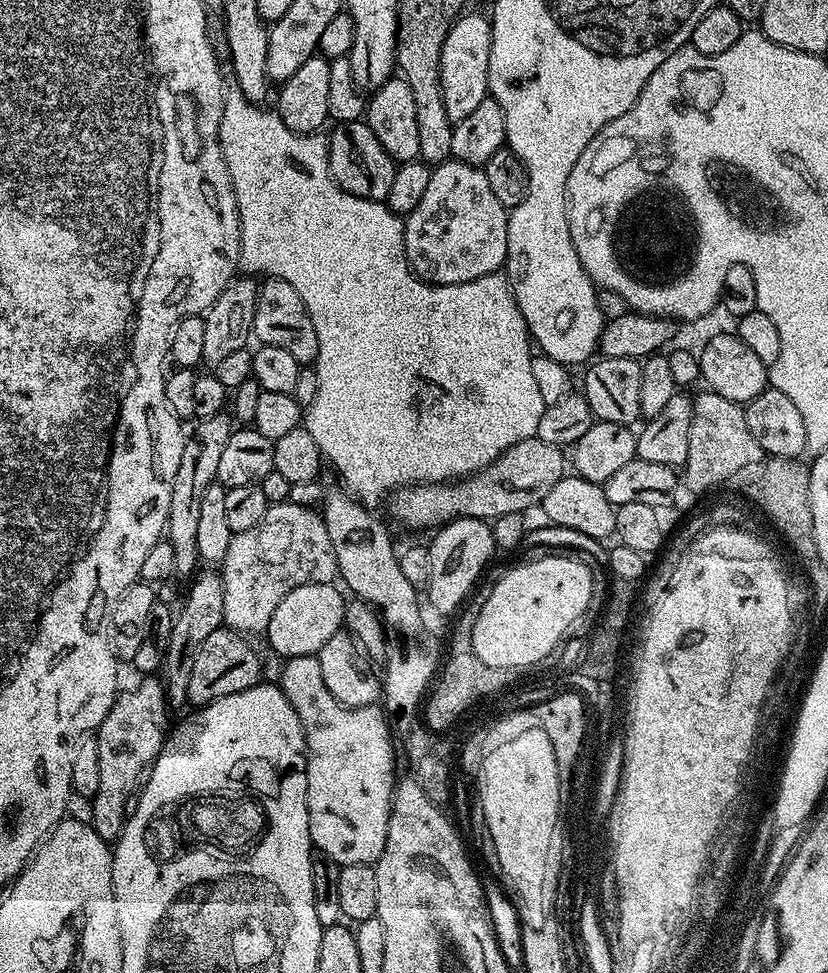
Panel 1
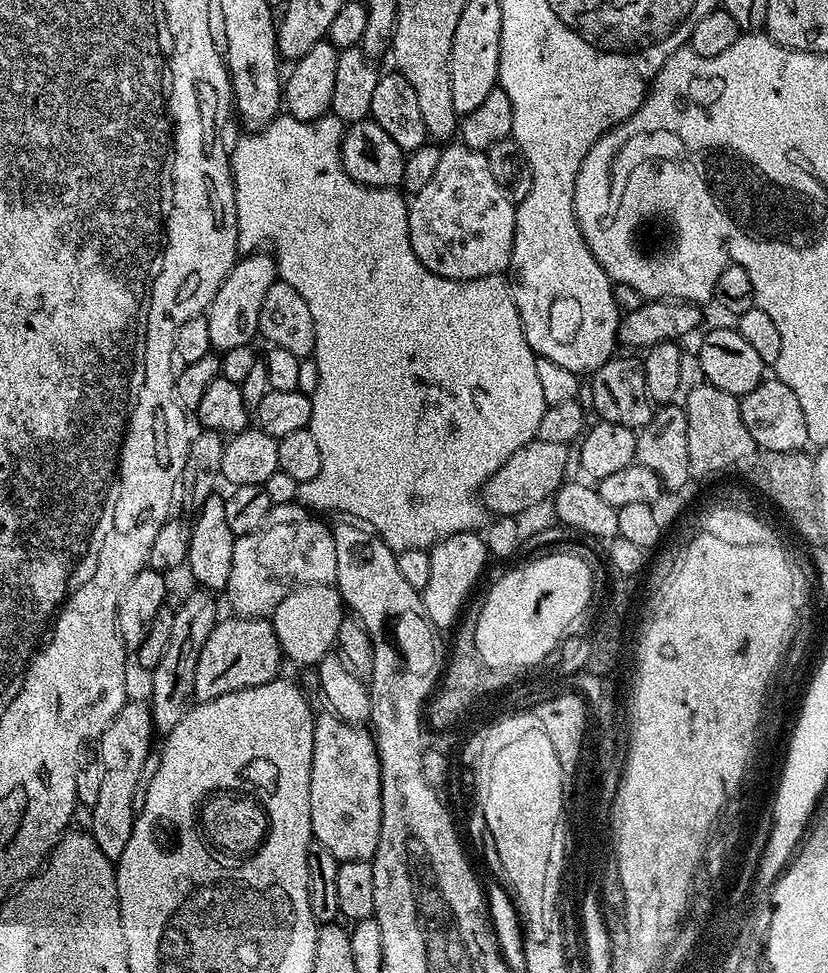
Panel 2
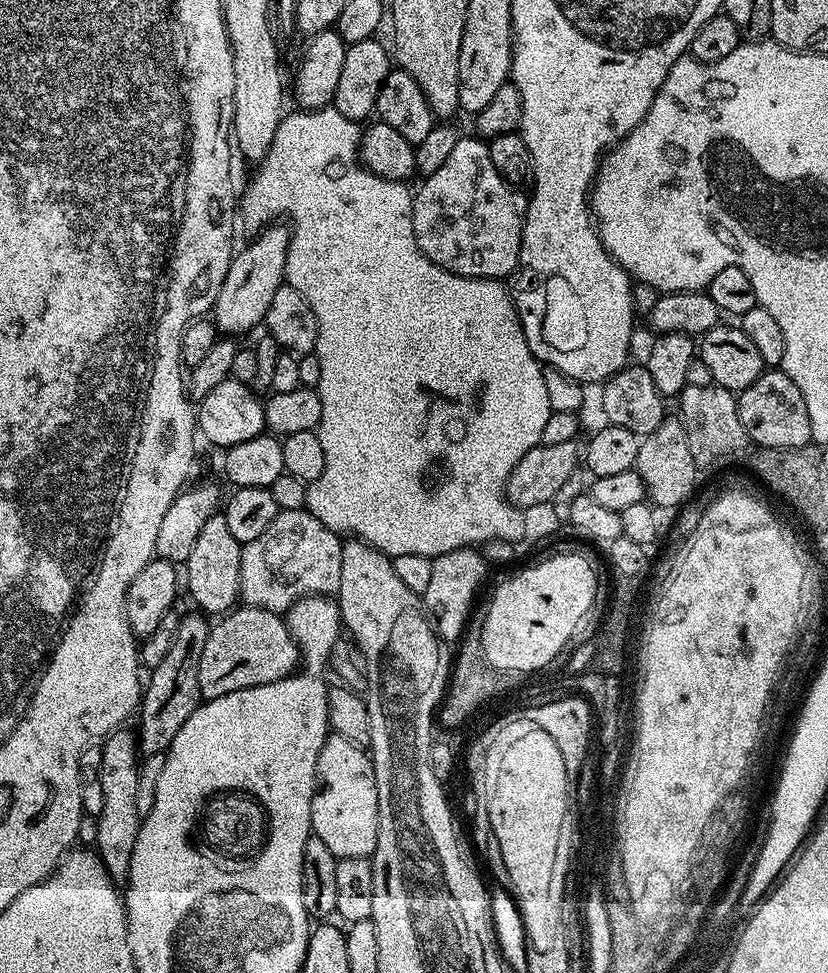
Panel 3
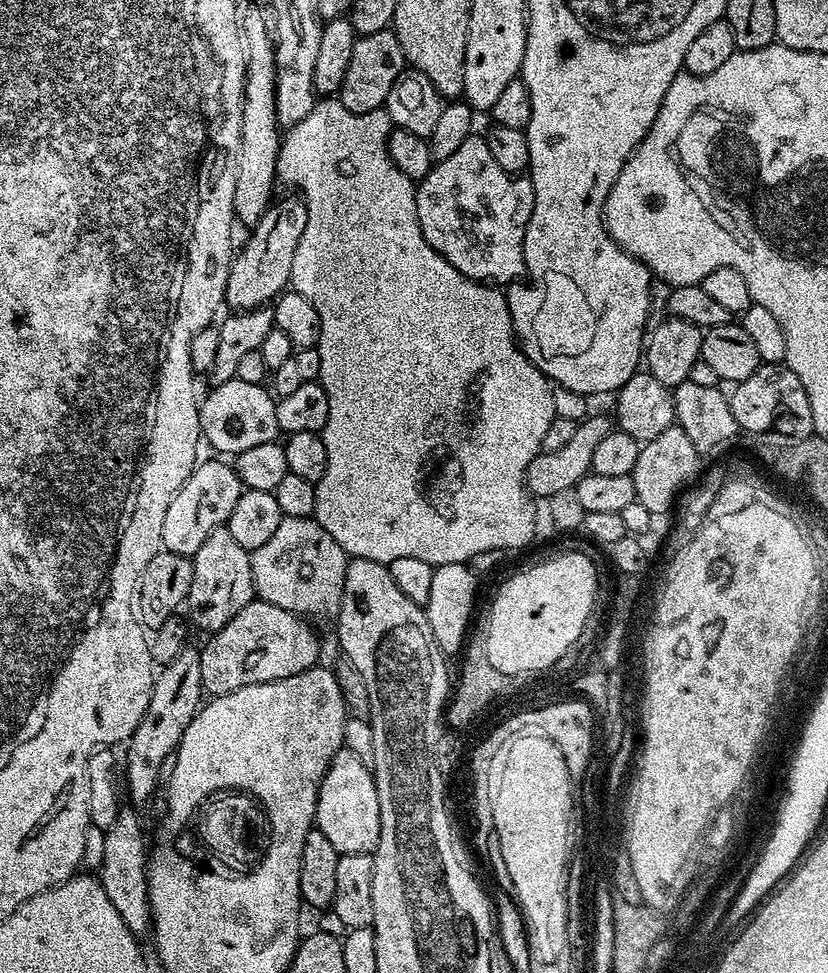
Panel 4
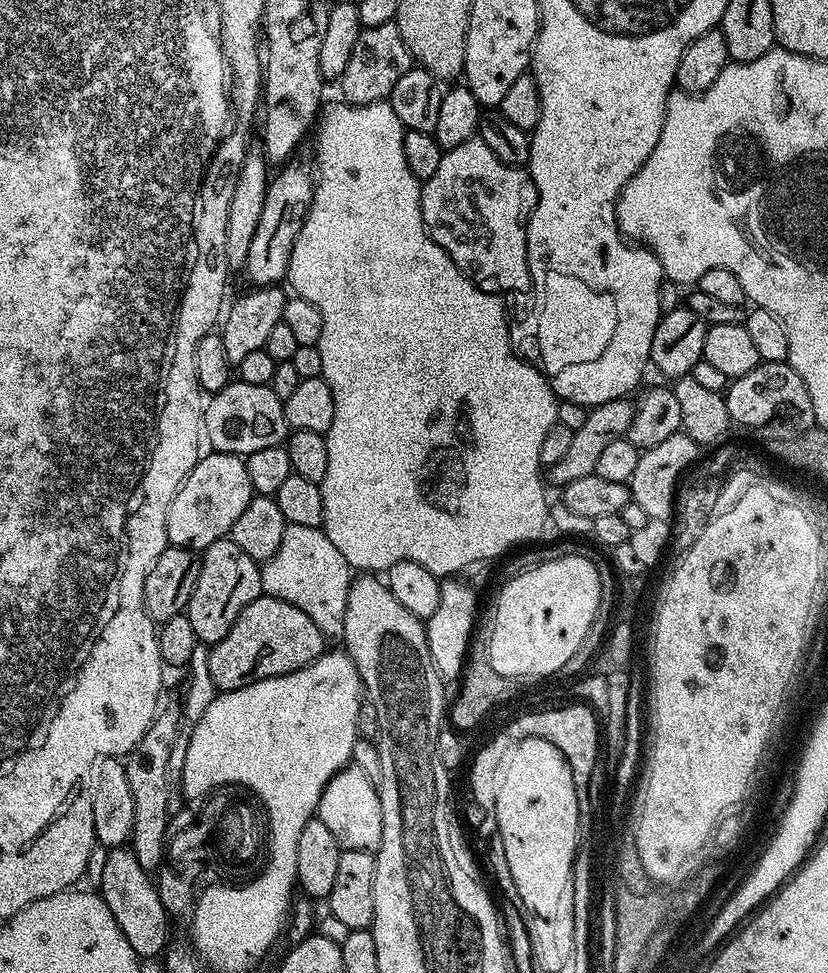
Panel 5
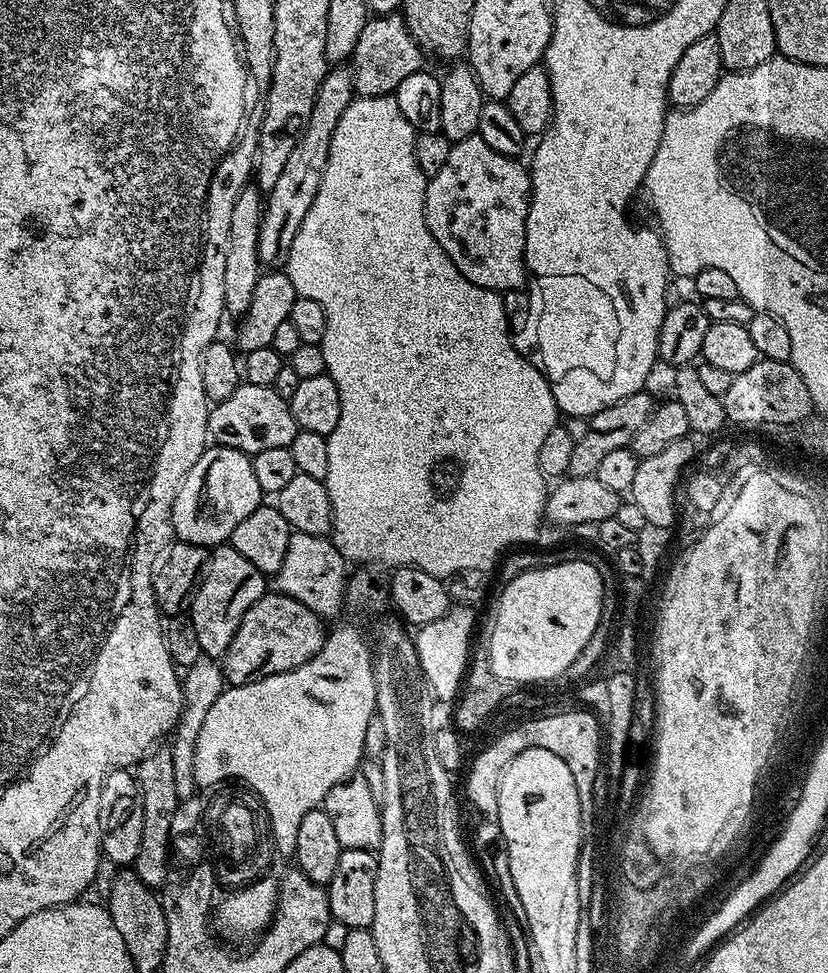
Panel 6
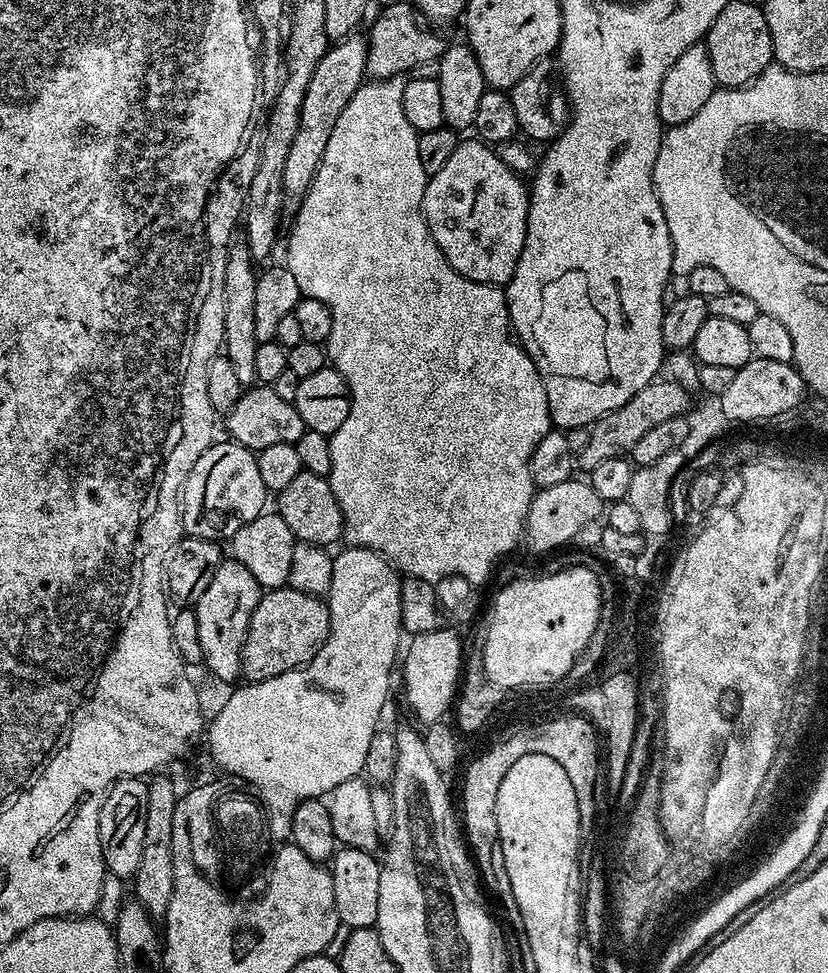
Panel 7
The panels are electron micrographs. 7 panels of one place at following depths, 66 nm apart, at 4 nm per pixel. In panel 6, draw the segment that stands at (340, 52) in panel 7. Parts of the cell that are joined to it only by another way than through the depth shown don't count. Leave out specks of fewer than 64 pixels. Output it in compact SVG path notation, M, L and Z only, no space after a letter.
M329 67L328 73L322 78L322 84L318 86L314 110L310 110L310 118L306 122L304 133L298 138L298 146L294 146L294 151L282 169L282 175L278 177L278 182L274 182L274 190L266 194L258 240L261 265L276 268L287 261L294 237L301 229L302 221L318 194L326 158L330 154L330 138L334 138L334 126L338 126L338 118L342 118L346 106L350 106L353 98L351 67Z

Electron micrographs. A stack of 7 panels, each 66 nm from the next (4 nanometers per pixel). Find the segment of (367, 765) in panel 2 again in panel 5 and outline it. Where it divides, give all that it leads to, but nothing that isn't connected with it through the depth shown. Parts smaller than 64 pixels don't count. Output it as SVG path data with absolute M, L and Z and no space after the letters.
M346 766L335 772L322 790L318 818L326 822L341 849L366 850L375 854L382 842L382 806L378 785L366 778L361 768Z

